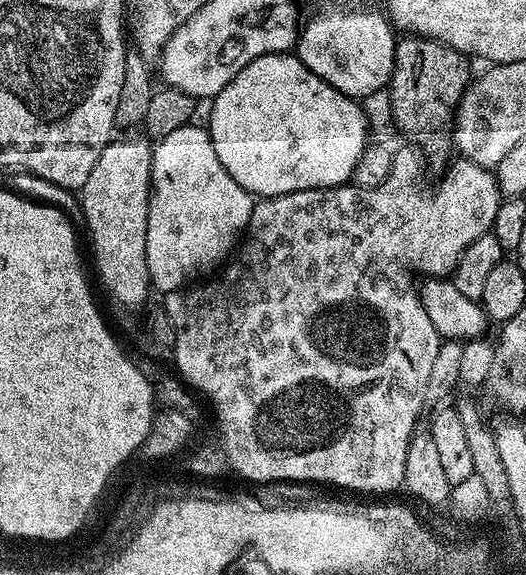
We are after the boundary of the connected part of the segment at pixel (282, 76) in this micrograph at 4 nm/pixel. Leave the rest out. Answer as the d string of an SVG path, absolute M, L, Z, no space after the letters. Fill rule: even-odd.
M280 53L257 57L245 69L241 69L241 73L237 73L233 77L233 81L229 81L229 85L225 85L219 93L214 95L211 119L208 120L205 130L211 136L213 149L217 149L217 157L221 161L221 165L225 165L229 177L233 177L233 181L237 181L237 185L241 185L246 191L250 191L252 196L270 197L293 193L294 191L304 191L305 189L344 186L354 176L357 161L363 156L364 149L369 146L367 122L369 122L368 116L364 114L362 106L352 96L343 95L337 89L333 89L333 85L329 85L325 80L317 77L317 73L310 71L300 61L298 54Z

